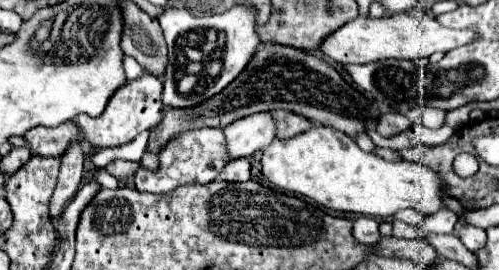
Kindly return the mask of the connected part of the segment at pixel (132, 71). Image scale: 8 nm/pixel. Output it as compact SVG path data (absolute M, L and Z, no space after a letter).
M123 55L123 67L125 67L125 75L129 77L129 79L133 79L137 73L141 73L141 65L133 59L133 57L129 57L129 55Z

